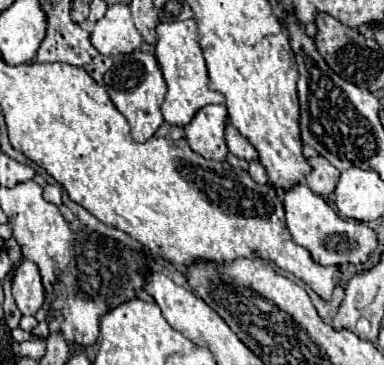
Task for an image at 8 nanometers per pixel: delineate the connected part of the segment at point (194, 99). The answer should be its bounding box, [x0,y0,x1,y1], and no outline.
[155,20,225,126]

